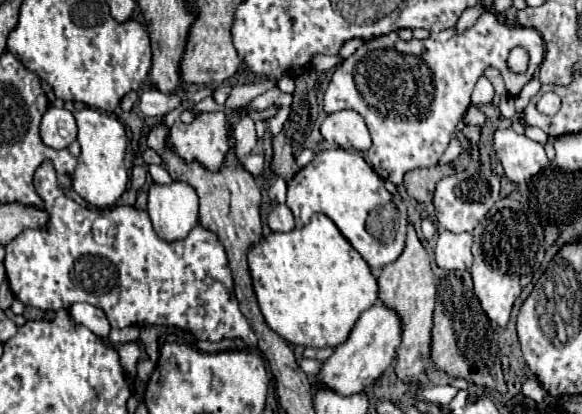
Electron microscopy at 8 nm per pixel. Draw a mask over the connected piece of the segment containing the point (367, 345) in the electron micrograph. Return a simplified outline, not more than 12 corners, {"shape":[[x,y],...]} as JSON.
{"shape":[[375,303],[313,385],[361,393],[393,363],[399,315]]}

